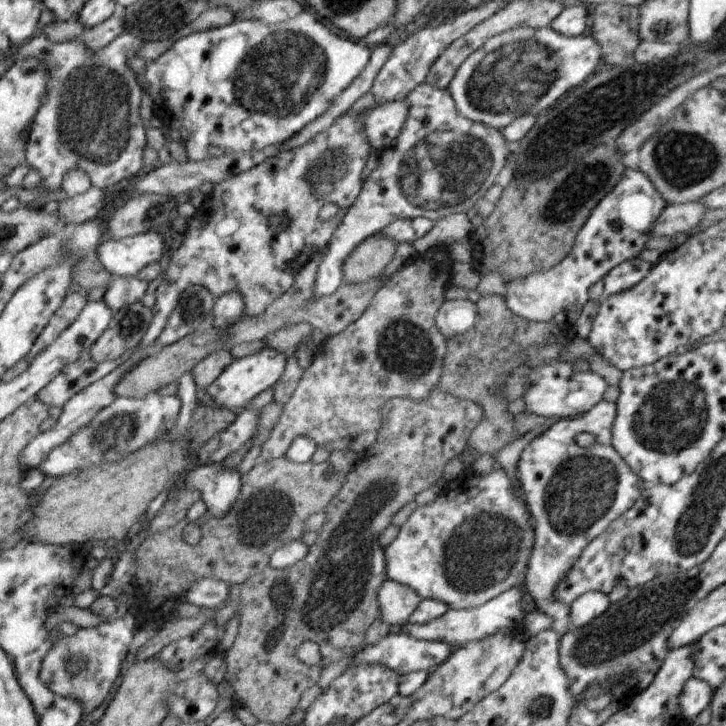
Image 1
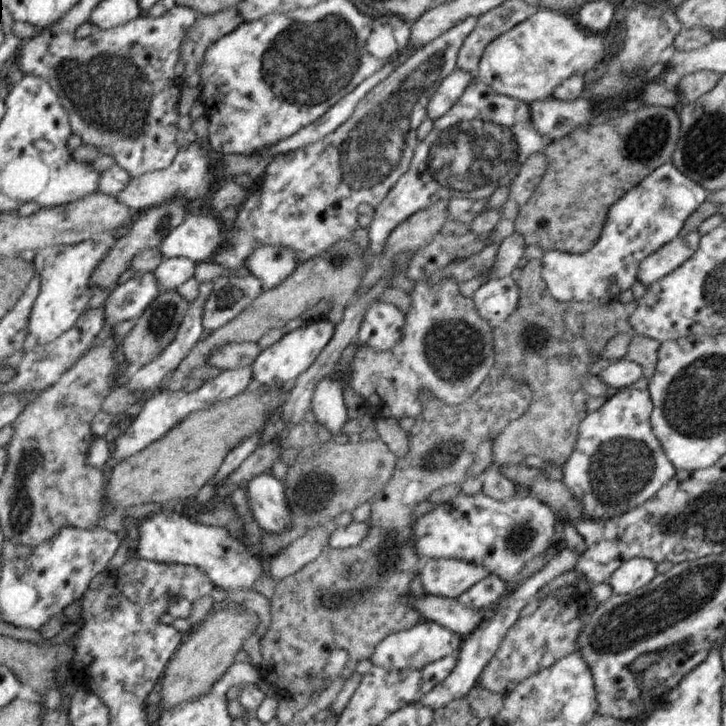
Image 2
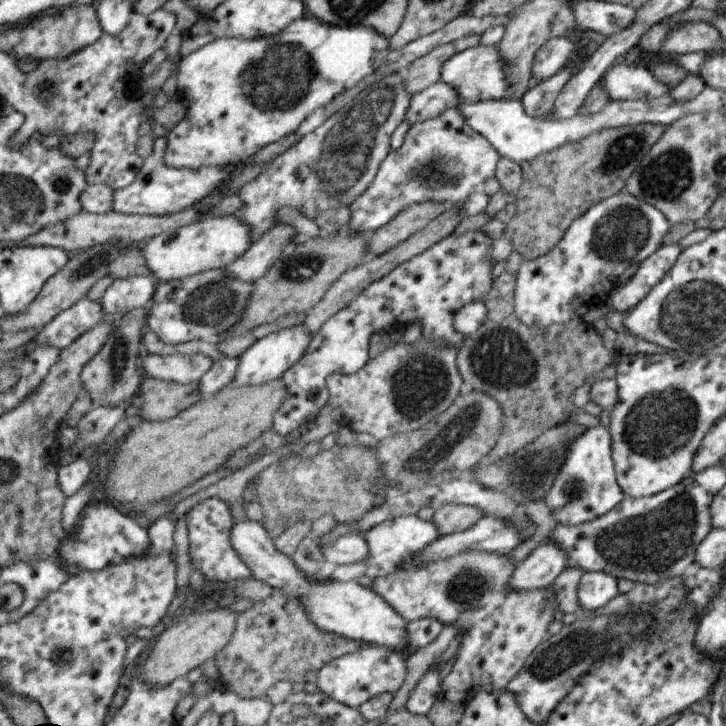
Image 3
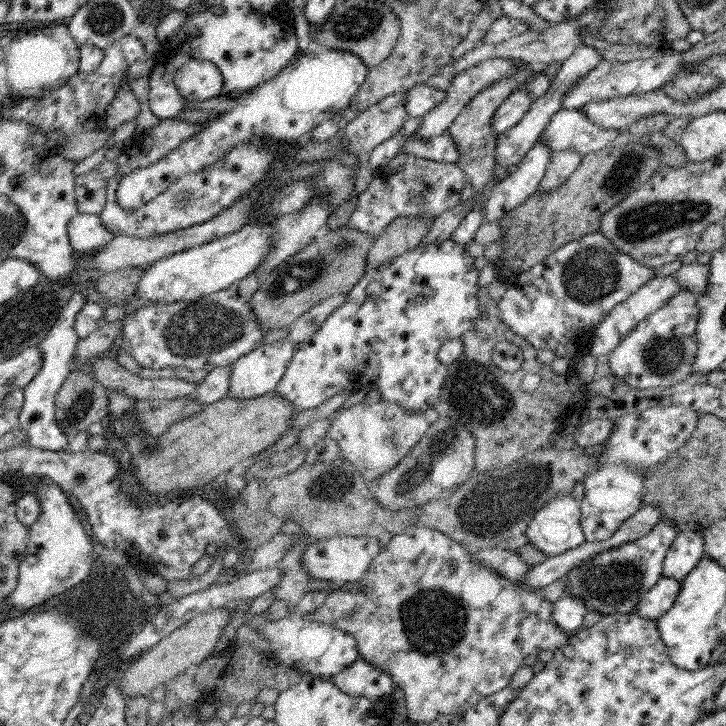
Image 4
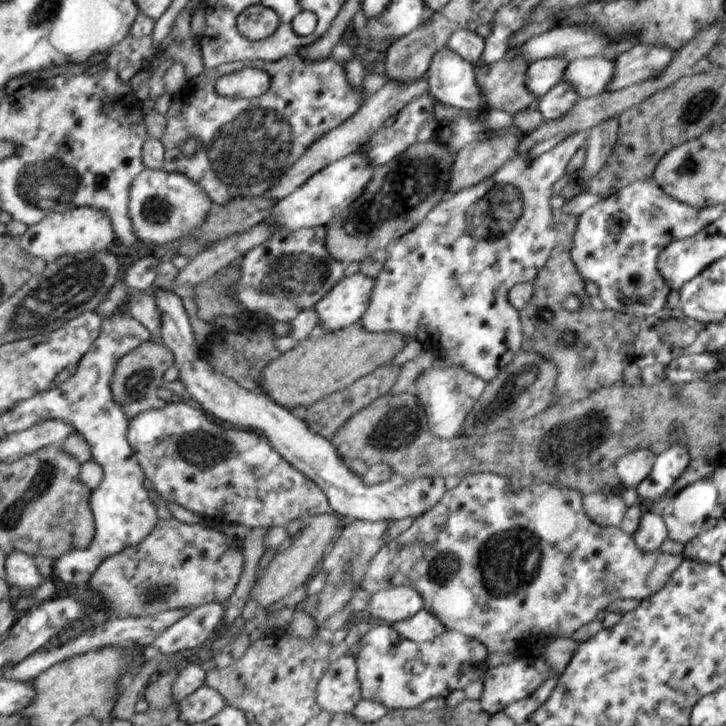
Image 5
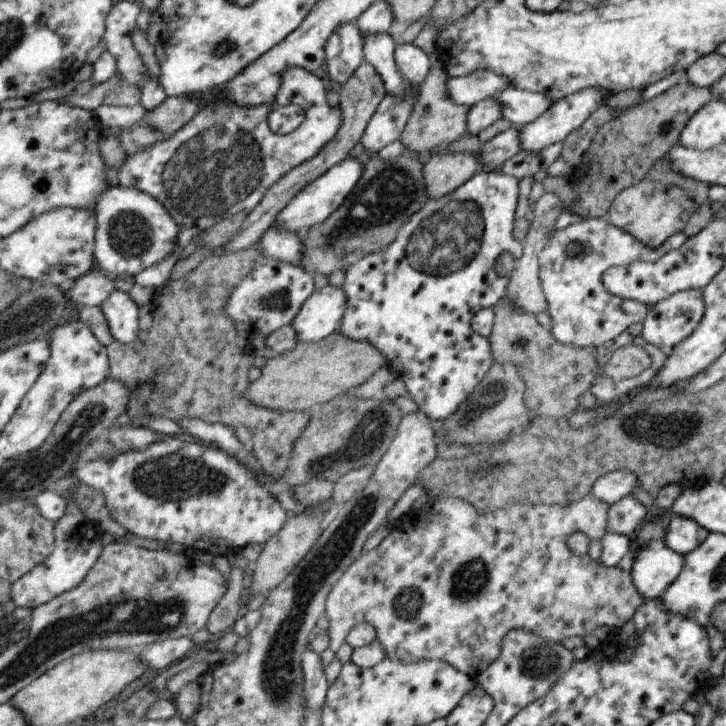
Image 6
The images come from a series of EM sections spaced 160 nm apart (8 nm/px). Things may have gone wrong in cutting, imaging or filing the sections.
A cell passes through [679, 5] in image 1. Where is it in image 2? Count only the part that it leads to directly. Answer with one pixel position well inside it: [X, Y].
[712, 9]

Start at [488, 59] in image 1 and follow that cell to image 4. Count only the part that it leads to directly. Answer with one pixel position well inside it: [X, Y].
[420, 100]

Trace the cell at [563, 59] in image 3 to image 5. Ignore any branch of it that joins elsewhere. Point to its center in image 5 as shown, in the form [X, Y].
[540, 77]

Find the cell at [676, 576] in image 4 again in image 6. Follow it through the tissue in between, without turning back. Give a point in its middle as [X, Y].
[682, 535]

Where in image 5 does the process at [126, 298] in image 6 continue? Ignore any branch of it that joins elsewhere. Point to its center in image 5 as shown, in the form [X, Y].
[318, 457]

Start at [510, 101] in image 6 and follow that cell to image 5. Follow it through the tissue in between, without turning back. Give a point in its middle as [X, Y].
[589, 76]

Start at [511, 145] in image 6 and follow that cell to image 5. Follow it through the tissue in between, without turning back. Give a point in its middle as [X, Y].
[560, 99]

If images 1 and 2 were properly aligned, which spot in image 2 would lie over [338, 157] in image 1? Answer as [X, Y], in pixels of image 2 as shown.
[373, 140]

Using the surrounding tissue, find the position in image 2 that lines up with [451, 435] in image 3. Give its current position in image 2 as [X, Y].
[491, 416]

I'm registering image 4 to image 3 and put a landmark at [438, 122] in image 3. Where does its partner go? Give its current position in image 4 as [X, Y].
[416, 154]

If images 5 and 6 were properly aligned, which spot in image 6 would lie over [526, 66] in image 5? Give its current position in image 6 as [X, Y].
[488, 90]

